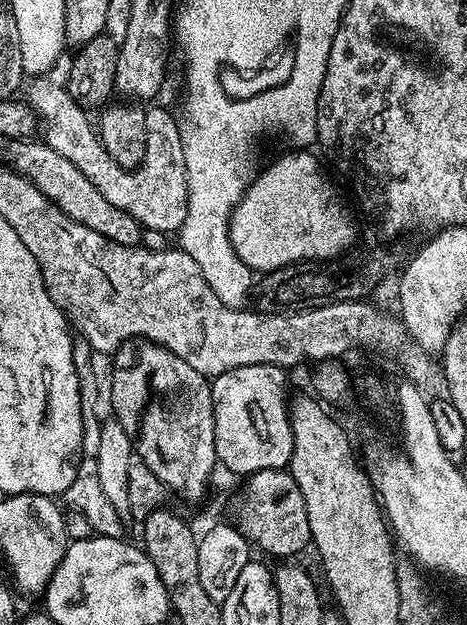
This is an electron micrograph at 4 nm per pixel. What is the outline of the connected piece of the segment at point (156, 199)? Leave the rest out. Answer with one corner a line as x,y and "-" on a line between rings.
48,78
37,79
33,84
36,85
33,86
32,93
26,97
26,100
42,121
42,132
44,128
43,143
50,145
54,150
58,150
58,154
62,154
62,158
70,158
70,162
74,162
74,166
78,166
78,170
82,170
82,174
86,174
86,178
90,178
90,182
94,182
94,186
98,186
98,190
102,190
102,195
112,205
118,206
118,210
126,210
126,214
130,214
130,218
134,218
140,223
141,229
148,231
149,228
152,232
179,233
187,216
186,165
185,155
182,154
181,121
177,117
175,120
164,108
151,109
149,107
146,112
148,133
146,134
144,161
138,167
129,170
118,166
118,162
114,162
114,158
110,158
110,154
106,154
93,121
92,124
88,121
89,113
80,108
78,102
74,102
74,98
68,93
67,87
60,85
59,88
58,85
51,84

